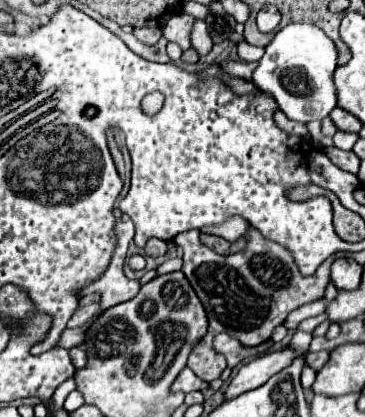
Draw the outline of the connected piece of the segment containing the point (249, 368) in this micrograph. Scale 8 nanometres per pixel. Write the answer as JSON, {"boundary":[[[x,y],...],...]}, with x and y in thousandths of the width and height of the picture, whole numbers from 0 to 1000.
{"boundary":[[[770,835],[759,844],[737,844],[726,854],[710,854],[688,868],[666,873],[655,882],[655,892],[638,902],[638,911],[627,916],[627,926],[616,935],[616,959],[649,954],[666,940],[721,926],[748,897],[770,892],[770,882],[786,878],[808,854],[814,854],[814,844],[803,844],[792,835]]]}

